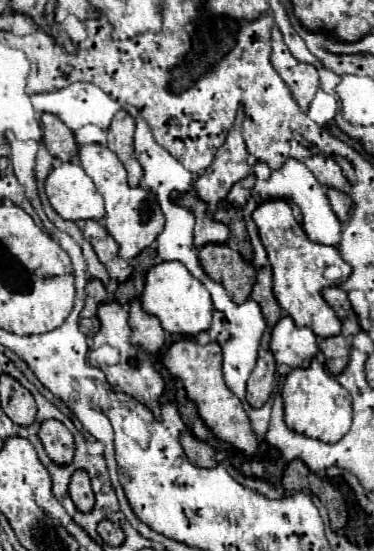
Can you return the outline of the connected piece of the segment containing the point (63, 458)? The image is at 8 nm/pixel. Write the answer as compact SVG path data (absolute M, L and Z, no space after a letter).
M44 420L38 432L48 456L56 464L70 464L74 458L74 438L60 420Z

